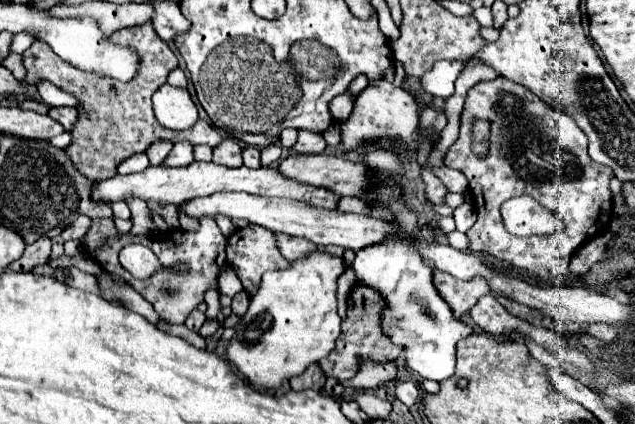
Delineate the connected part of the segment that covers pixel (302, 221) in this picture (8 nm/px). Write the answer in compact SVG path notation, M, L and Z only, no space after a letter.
M215 193L209 197L185 201L183 205L179 205L179 209L183 209L191 217L201 217L201 215L215 217L217 213L223 213L227 217L241 217L249 223L261 225L271 231L305 237L305 239L313 241L317 247L339 245L339 247L351 249L351 251L359 251L361 247L371 247L373 243L383 243L385 239L393 237L393 233L395 233L389 223L373 219L373 217L331 211L331 209L321 209L321 207L309 207L307 203L297 203L293 199L277 199L277 197L267 199L267 197L249 195L249 193Z

